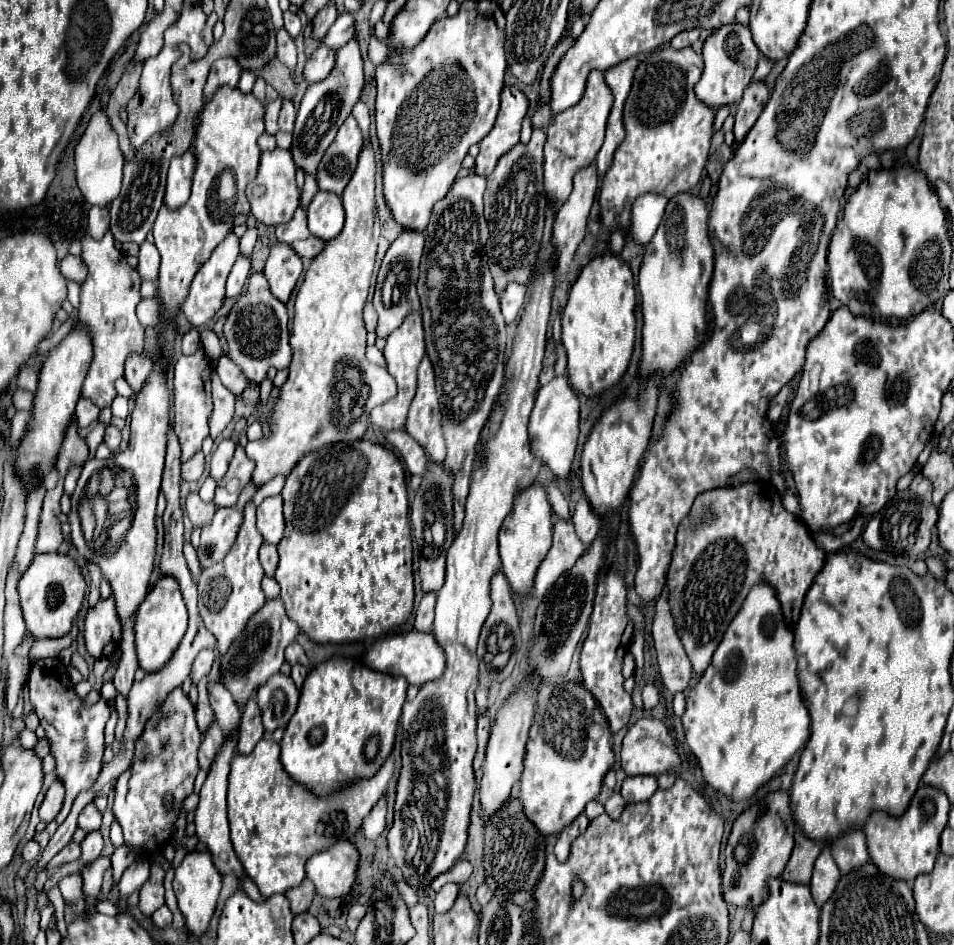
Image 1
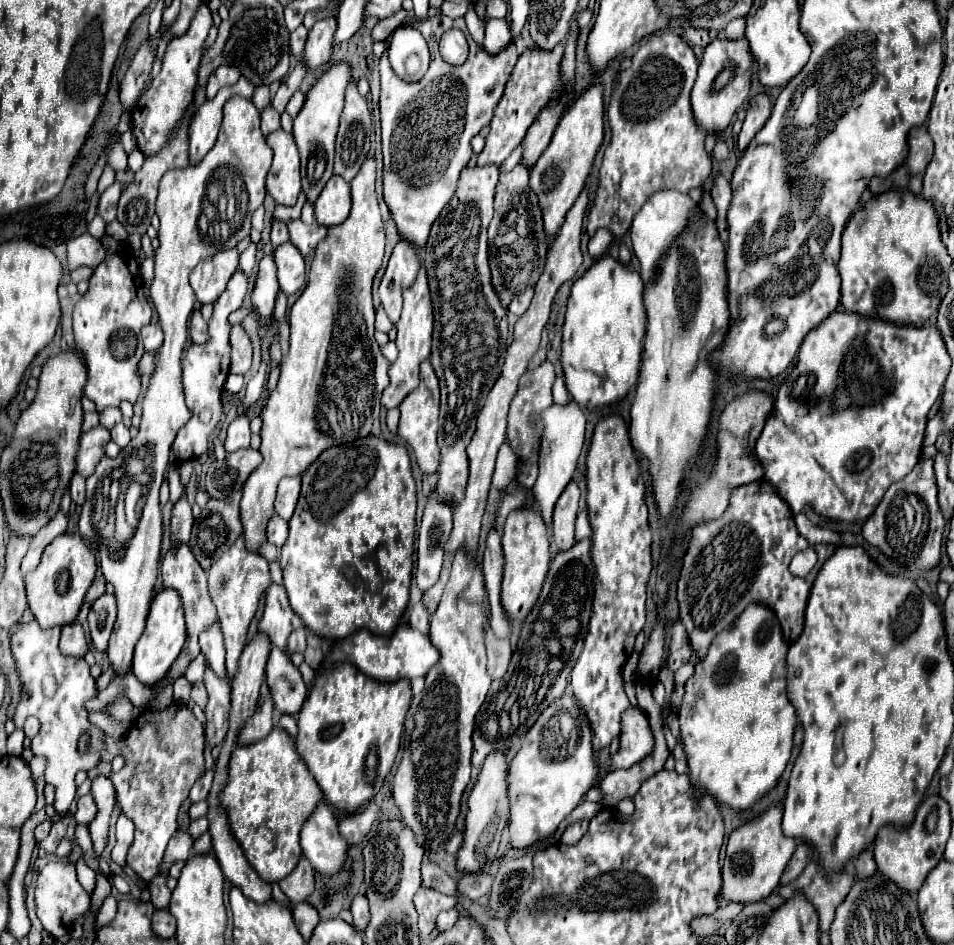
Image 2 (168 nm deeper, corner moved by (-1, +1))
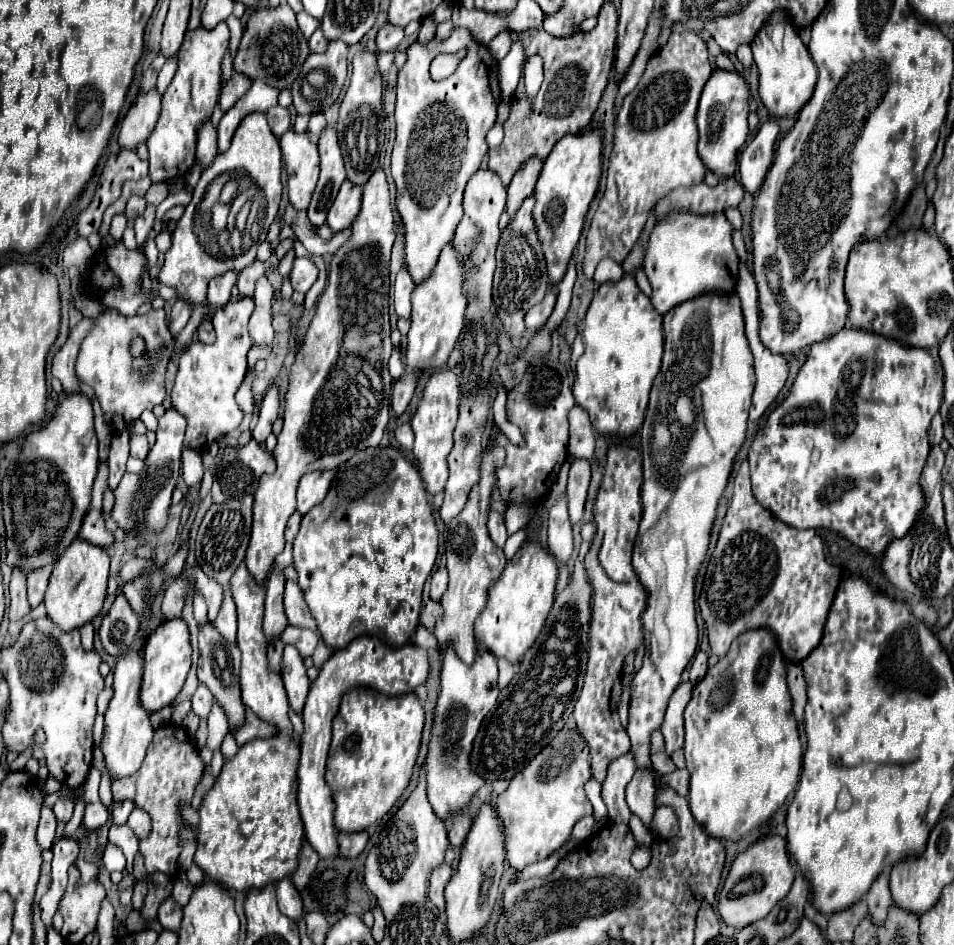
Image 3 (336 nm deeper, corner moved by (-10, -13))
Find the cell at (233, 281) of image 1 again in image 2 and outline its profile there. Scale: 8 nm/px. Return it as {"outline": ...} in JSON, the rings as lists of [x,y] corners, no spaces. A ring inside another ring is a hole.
{"outline":[[[237,270],[229,284],[227,290],[219,296],[219,300],[215,302],[215,310],[213,316],[209,320],[209,332],[211,332],[211,340],[205,344],[191,344],[183,358],[181,358],[181,380],[183,380],[183,392],[185,392],[185,400],[187,406],[193,410],[191,420],[177,432],[177,438],[173,442],[173,452],[177,456],[179,462],[185,460],[193,460],[199,458],[201,454],[207,452],[209,448],[209,438],[213,436],[213,432],[217,430],[217,424],[221,422],[223,416],[223,406],[221,406],[221,390],[223,384],[227,380],[229,374],[229,354],[231,354],[231,342],[229,342],[229,314],[235,312],[237,308],[241,308],[243,300],[247,294],[247,276]]]}

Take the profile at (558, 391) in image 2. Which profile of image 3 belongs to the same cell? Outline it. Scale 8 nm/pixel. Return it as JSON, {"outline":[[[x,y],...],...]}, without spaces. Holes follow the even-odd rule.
{"outline":[[[574,406],[568,414],[568,422],[570,422],[568,456],[570,458],[592,458],[592,454],[594,454],[594,428],[588,420],[588,414],[580,406]]]}

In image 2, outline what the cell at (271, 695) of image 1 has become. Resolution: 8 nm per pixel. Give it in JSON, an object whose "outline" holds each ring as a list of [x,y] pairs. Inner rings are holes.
{"outline":[[[273,646],[267,660],[267,684],[275,708],[283,714],[297,714],[307,698],[307,686],[301,678],[301,672],[289,660],[289,654]]]}

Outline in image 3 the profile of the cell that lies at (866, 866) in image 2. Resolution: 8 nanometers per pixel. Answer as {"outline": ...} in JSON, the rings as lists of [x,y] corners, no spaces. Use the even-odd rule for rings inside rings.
{"outline":[[[884,870],[872,882],[872,886],[866,894],[866,902],[868,902],[868,912],[874,920],[874,924],[882,924],[888,908],[892,906],[892,896],[890,896],[890,888],[888,888],[888,870]]]}

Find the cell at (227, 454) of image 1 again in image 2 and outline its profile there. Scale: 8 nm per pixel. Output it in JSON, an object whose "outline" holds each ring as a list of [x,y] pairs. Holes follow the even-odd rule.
{"outline":[[[241,414],[237,416],[227,430],[227,440],[225,440],[225,450],[233,452],[237,448],[249,448],[251,440],[251,428],[249,428],[249,416]]]}

